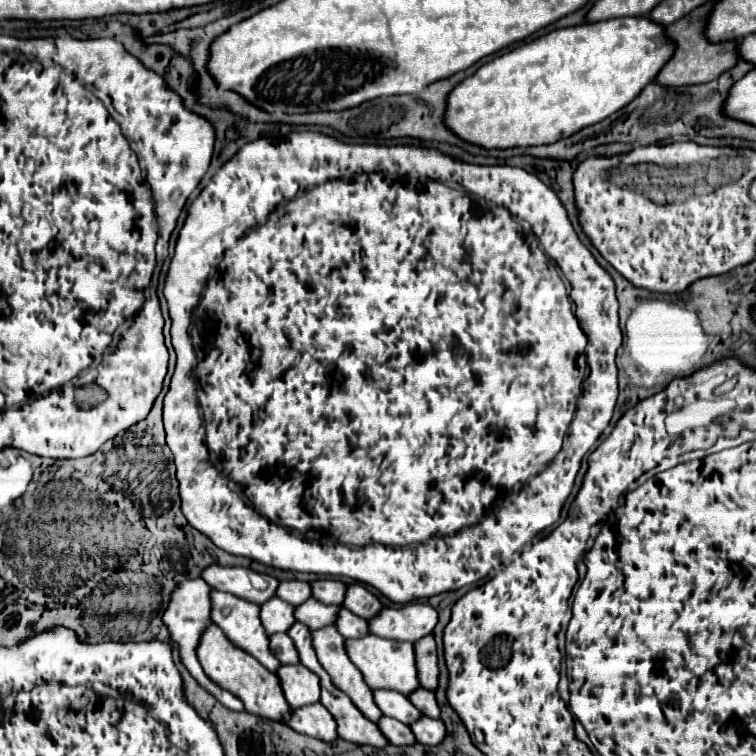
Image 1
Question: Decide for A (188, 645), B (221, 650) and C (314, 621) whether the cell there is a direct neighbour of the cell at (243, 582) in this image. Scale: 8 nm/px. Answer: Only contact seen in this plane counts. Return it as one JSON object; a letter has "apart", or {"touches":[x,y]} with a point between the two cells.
{"A":{"touches":[207,583]},"B":"apart","C":"apart"}

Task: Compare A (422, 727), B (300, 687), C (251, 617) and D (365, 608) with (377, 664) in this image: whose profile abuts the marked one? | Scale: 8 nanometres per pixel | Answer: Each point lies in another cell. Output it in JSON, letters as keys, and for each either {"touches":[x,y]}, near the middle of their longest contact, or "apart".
{"A":"apart","B":"apart","C":"apart","D":"apart"}

